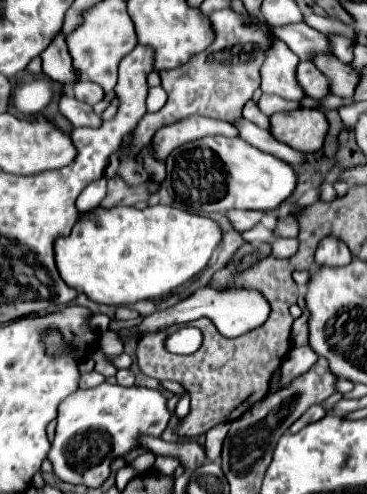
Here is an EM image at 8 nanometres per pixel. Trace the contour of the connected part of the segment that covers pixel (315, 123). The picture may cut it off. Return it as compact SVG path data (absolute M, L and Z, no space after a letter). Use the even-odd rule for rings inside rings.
M295 109L291 113L275 113L269 119L273 137L303 153L321 149L329 127L323 111L319 109Z

